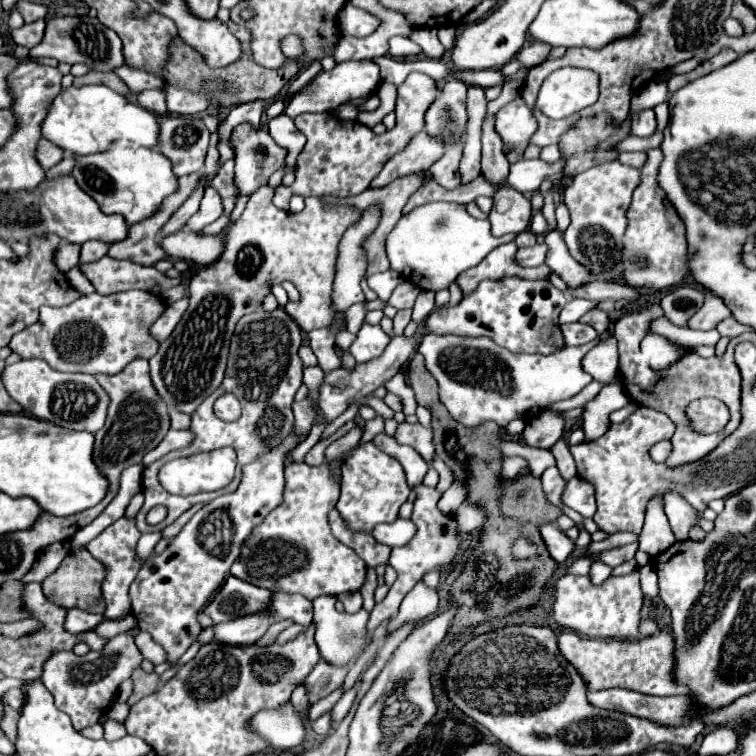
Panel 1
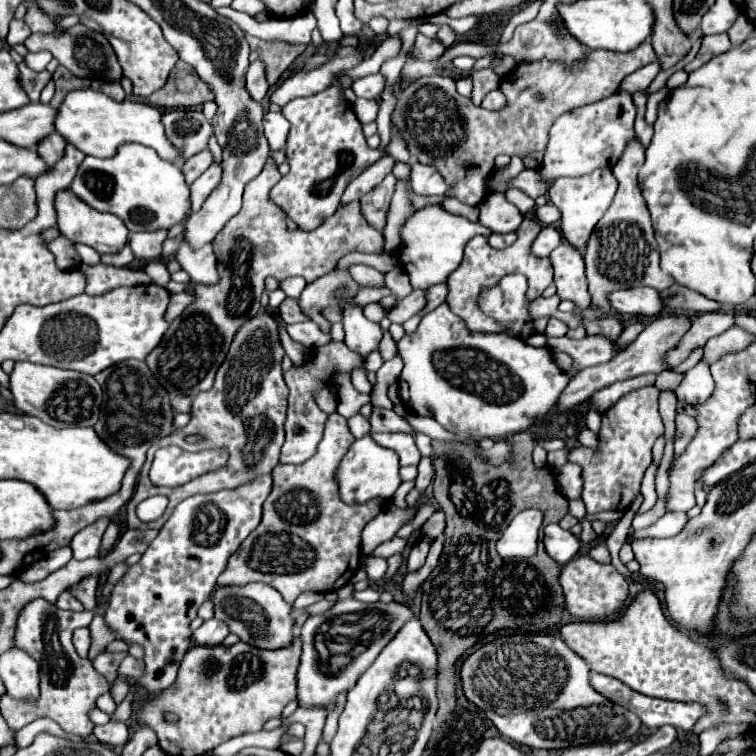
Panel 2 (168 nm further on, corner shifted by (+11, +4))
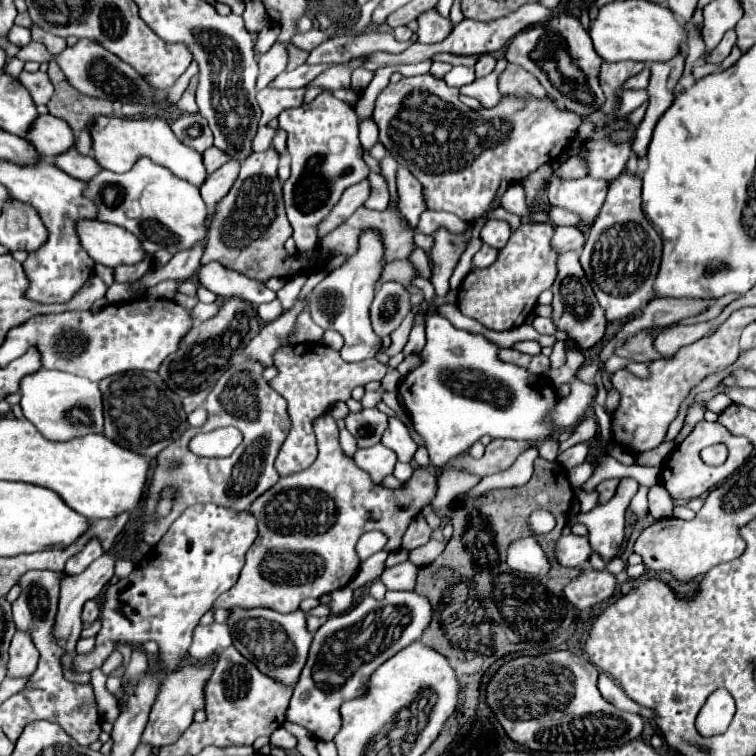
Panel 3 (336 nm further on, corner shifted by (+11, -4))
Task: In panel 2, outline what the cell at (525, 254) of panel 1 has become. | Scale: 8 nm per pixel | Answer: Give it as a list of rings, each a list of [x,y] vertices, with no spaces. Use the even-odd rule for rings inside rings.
[[[545,225],[541,229],[541,233],[537,235],[535,243],[533,243],[533,253],[537,257],[547,257],[551,255],[551,251],[555,247],[559,247],[563,243],[563,237],[561,237],[561,231],[555,227],[555,225]]]

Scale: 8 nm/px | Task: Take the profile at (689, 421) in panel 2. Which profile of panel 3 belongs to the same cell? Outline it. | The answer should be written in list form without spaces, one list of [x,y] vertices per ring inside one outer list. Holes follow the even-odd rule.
[[[699,421],[693,431],[685,437],[685,441],[671,453],[671,457],[667,459],[661,475],[663,475],[663,485],[665,489],[669,491],[669,495],[679,501],[679,503],[685,503],[689,499],[695,499],[695,497],[701,497],[705,495],[707,491],[711,491],[715,485],[719,485],[723,479],[727,479],[735,469],[739,469],[745,459],[751,455],[753,447],[749,445],[749,441],[745,437],[733,437],[721,423],[707,423],[707,421]],[[713,443],[723,443],[727,445],[729,449],[729,459],[727,463],[723,463],[721,467],[707,467],[701,457],[699,457],[699,451],[707,445],[713,445]]]

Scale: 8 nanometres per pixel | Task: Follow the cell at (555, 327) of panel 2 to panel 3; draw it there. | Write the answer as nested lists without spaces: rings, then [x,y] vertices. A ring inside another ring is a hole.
[[[535,317],[533,319],[533,327],[541,333],[541,335],[555,335],[557,333],[557,327],[551,319],[545,319],[545,317]]]

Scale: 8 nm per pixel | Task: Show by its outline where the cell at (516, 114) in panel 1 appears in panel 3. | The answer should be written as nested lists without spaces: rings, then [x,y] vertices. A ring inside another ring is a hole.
[[[499,57],[497,59],[497,67],[491,75],[483,77],[483,79],[475,79],[471,85],[465,85],[461,87],[461,93],[463,95],[469,95],[469,97],[475,97],[483,107],[495,107],[499,101],[501,101],[501,93],[497,89],[497,75],[507,67],[507,59],[505,57]]]

